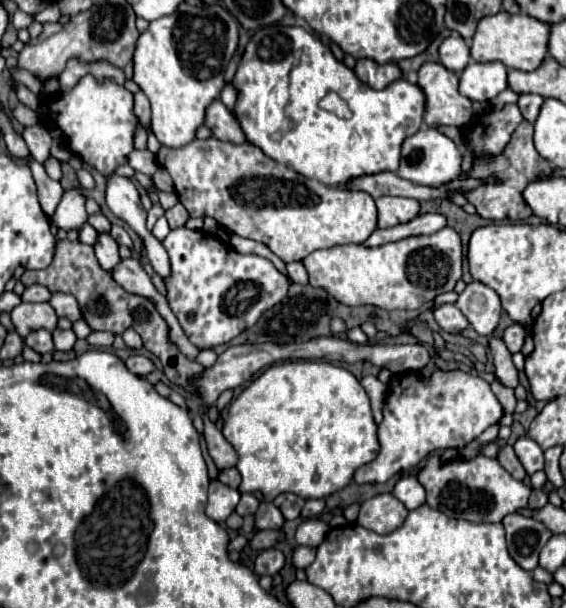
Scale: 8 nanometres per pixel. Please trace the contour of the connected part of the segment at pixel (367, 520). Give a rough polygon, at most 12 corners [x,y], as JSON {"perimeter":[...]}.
{"perimeter":[[378,494],[360,506],[358,524],[390,534],[408,516],[392,494]]}

